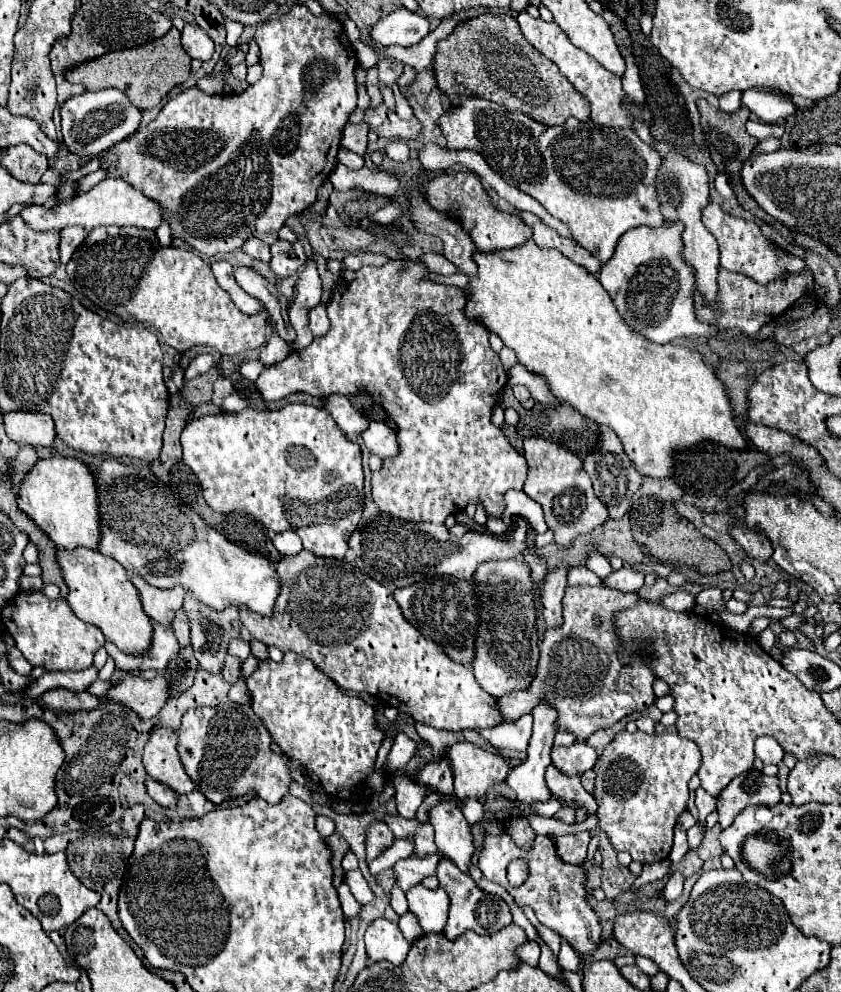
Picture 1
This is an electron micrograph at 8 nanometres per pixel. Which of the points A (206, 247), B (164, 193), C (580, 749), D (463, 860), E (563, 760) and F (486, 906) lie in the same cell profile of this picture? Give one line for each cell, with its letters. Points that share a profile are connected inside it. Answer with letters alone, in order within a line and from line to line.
A B
C E
D
F

